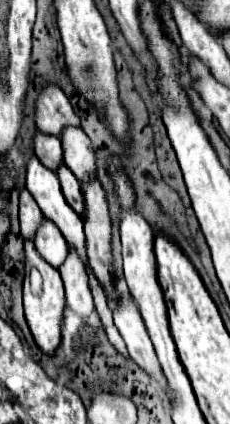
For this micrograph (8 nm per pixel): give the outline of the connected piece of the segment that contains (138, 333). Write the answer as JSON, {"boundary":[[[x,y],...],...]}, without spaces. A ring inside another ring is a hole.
{"boundary":[[[122,289],[118,293],[118,303],[112,311],[114,311],[114,325],[118,327],[120,335],[124,337],[130,357],[138,363],[140,369],[144,369],[154,381],[158,381],[170,397],[170,389],[166,385],[166,377],[162,373],[162,367],[158,365],[158,357],[154,353],[146,325],[140,317],[140,311],[136,309],[134,299],[128,293],[128,289]]]}

